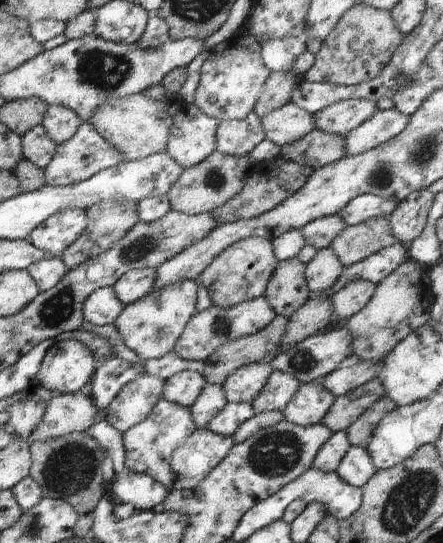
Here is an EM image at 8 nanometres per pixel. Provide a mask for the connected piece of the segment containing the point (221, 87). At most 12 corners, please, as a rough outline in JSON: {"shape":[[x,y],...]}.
{"shape":[[245,33],[213,45],[193,110],[247,118],[272,73]]}

